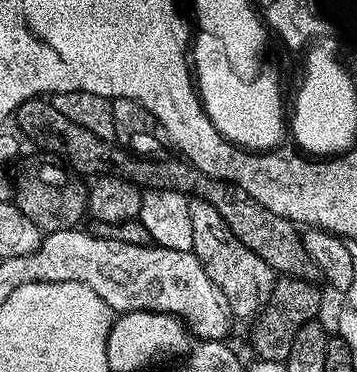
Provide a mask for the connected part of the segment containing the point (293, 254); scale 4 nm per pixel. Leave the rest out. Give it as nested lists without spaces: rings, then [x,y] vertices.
[[[44,97],[28,98],[17,109],[16,121],[16,129],[22,135],[25,133],[39,149],[46,150],[49,156],[68,164],[78,175],[121,177],[145,190],[174,190],[186,196],[202,198],[217,209],[219,216],[223,216],[231,233],[244,246],[251,248],[255,256],[267,260],[267,264],[278,275],[286,278],[304,278],[311,283],[318,281],[315,260],[311,260],[311,256],[307,256],[307,248],[303,248],[302,231],[283,216],[275,216],[275,212],[263,208],[263,204],[247,196],[243,188],[234,186],[232,182],[218,182],[216,178],[207,177],[181,156],[134,156],[113,142],[104,142],[99,136],[91,136],[87,128],[79,128],[79,124],[67,120],[67,116],[58,112],[52,101]]]

